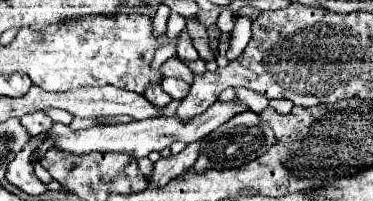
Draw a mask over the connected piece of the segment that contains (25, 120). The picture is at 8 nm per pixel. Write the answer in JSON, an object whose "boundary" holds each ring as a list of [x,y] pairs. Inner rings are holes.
{"boundary":[[[33,112],[33,114],[25,114],[21,118],[21,124],[29,130],[31,136],[35,136],[35,134],[43,134],[45,130],[49,130],[53,122],[45,112]]]}

